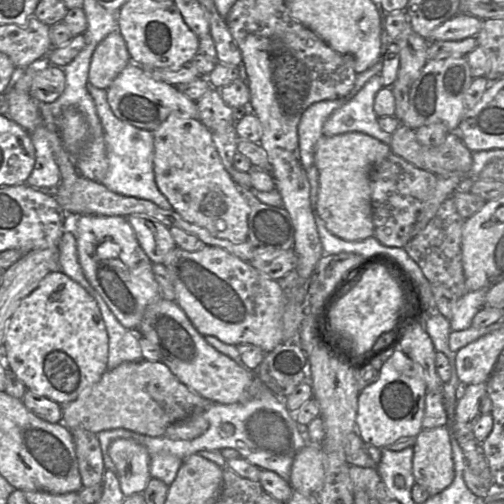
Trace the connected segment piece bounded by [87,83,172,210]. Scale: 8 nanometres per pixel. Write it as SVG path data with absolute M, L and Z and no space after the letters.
M87 83L87 90L101 122L108 161L108 169L101 184L117 194L148 200L160 208L171 210L171 204L158 189L154 178L153 132L136 128L118 119L108 104L106 89Z

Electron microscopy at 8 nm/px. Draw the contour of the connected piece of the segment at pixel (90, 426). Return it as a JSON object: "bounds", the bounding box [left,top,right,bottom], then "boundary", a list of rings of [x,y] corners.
{"bounds":[61,359,214,437],"boundary":[[[142,359],[123,362],[113,369],[107,369],[96,383],[85,388],[75,400],[61,405],[62,423],[68,429],[83,428],[95,434],[102,430],[123,428],[150,437],[161,437],[164,436],[168,426],[203,412],[212,403],[214,402],[180,382],[162,361]]]}

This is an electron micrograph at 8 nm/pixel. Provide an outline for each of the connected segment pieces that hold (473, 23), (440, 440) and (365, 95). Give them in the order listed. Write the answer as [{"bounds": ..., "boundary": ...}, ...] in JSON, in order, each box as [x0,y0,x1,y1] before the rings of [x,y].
[{"bounds":[429,12,483,41],"boundary":[[[459,12],[453,18],[438,26],[431,34],[429,41],[460,41],[475,37],[480,31],[483,20]]]},{"bounds":[412,426,454,496],"boundary":[[[441,426],[423,429],[416,437],[413,446],[412,474],[415,483],[422,486],[430,496],[445,490],[454,479],[454,465],[448,427]]]},{"bounds":[323,75,392,148],"boundary":[[[380,75],[369,79],[350,101],[328,117],[323,126],[323,135],[331,137],[348,132],[362,132],[391,148],[392,134],[380,128],[379,117],[374,110],[376,94],[383,87],[383,79]]]}]

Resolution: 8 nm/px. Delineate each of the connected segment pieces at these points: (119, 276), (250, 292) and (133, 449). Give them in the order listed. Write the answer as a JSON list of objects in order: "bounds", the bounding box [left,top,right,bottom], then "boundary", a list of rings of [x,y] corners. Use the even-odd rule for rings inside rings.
[{"bounds":[72,215,160,330],"boundary":[[[82,215],[72,221],[78,259],[85,277],[103,298],[117,320],[136,330],[146,308],[160,298],[153,263],[141,248],[127,217]]]},{"bounds":[163,245,285,353],"boundary":[[[206,245],[196,252],[175,247],[167,254],[163,265],[174,286],[174,301],[202,336],[214,336],[235,346],[253,344],[265,353],[285,342],[283,287],[279,281],[262,275],[249,262],[220,247]]]},{"bounds":[109,438,151,496],"boundary":[[[118,438],[110,444],[109,454],[124,496],[143,493],[151,479],[151,456],[147,449],[132,439]]]}]

